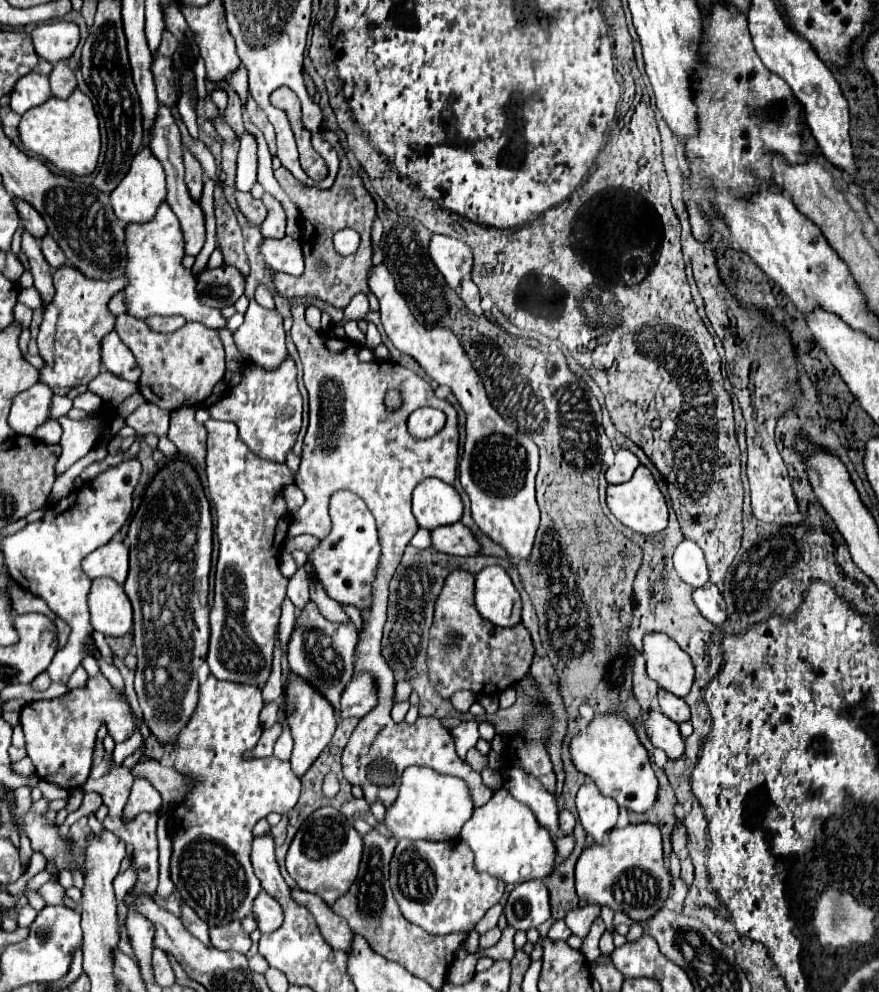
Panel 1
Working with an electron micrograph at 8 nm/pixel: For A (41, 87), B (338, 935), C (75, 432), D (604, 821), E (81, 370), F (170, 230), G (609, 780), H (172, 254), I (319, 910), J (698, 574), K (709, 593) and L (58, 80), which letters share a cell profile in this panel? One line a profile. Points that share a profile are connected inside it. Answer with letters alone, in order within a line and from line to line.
A
B I
C
D
E
F H
G
J
K
L

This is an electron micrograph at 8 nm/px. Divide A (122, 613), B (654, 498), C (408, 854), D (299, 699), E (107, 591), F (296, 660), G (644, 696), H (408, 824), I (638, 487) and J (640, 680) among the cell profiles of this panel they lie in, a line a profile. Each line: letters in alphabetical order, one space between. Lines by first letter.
A E
B I
C
D
F
G J
H

